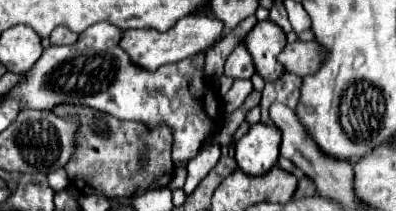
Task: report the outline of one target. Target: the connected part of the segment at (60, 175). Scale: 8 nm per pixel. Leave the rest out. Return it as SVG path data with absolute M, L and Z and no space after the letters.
M65 169L53 171L53 173L49 175L49 187L51 187L53 191L63 191L67 185L69 185L69 179L67 179Z

